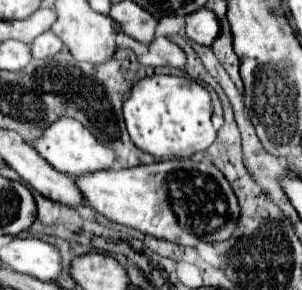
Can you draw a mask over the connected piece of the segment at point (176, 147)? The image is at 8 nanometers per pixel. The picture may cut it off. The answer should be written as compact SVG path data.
M153 75L141 79L131 89L131 97L123 103L123 117L133 143L161 159L185 159L205 151L217 137L211 125L211 97L207 89L187 77Z

